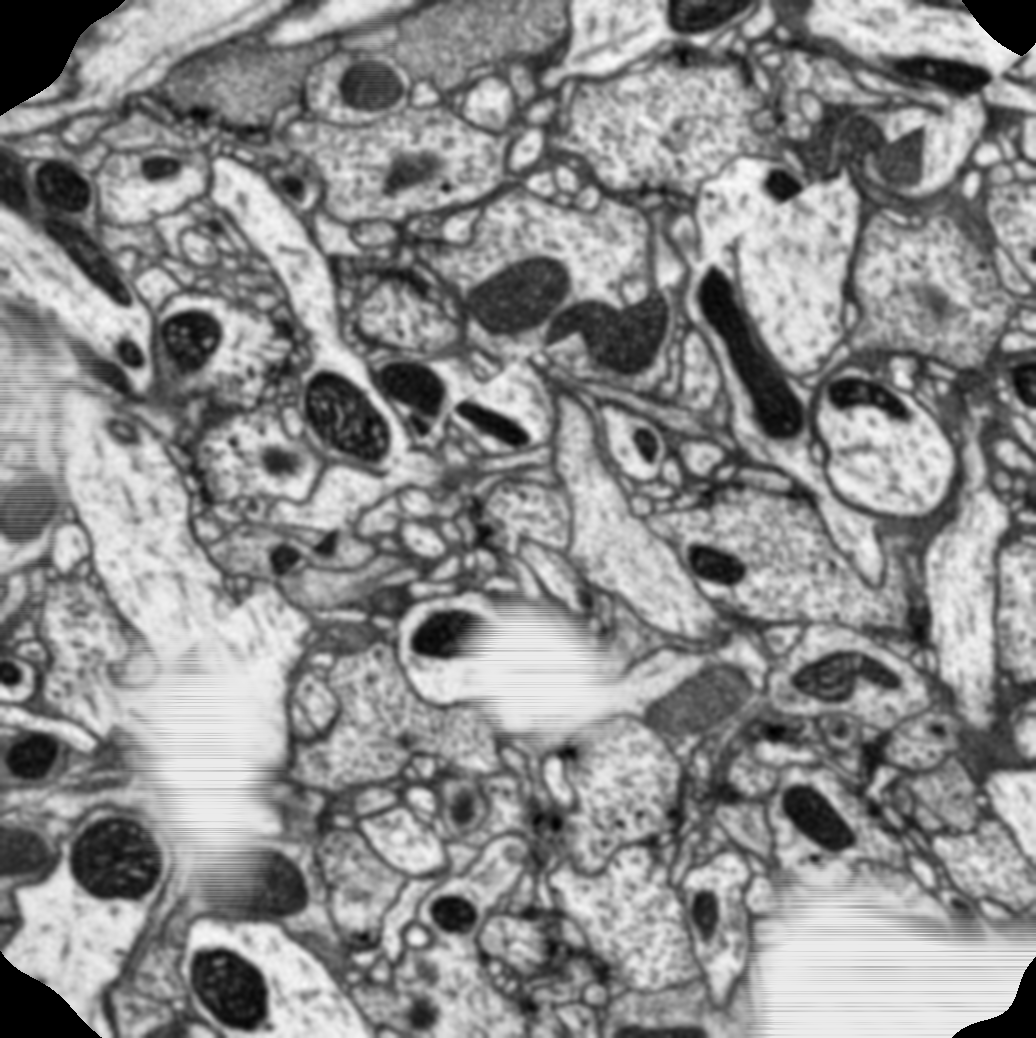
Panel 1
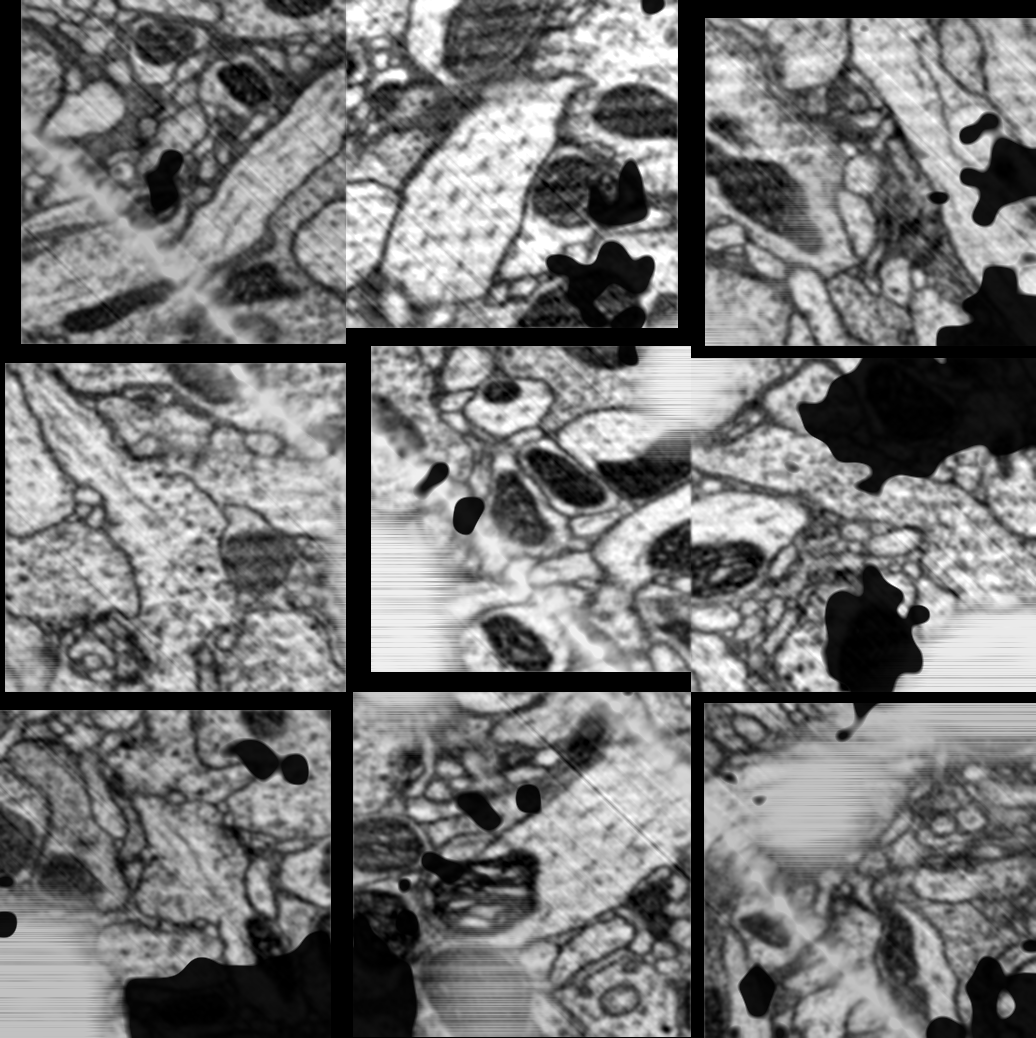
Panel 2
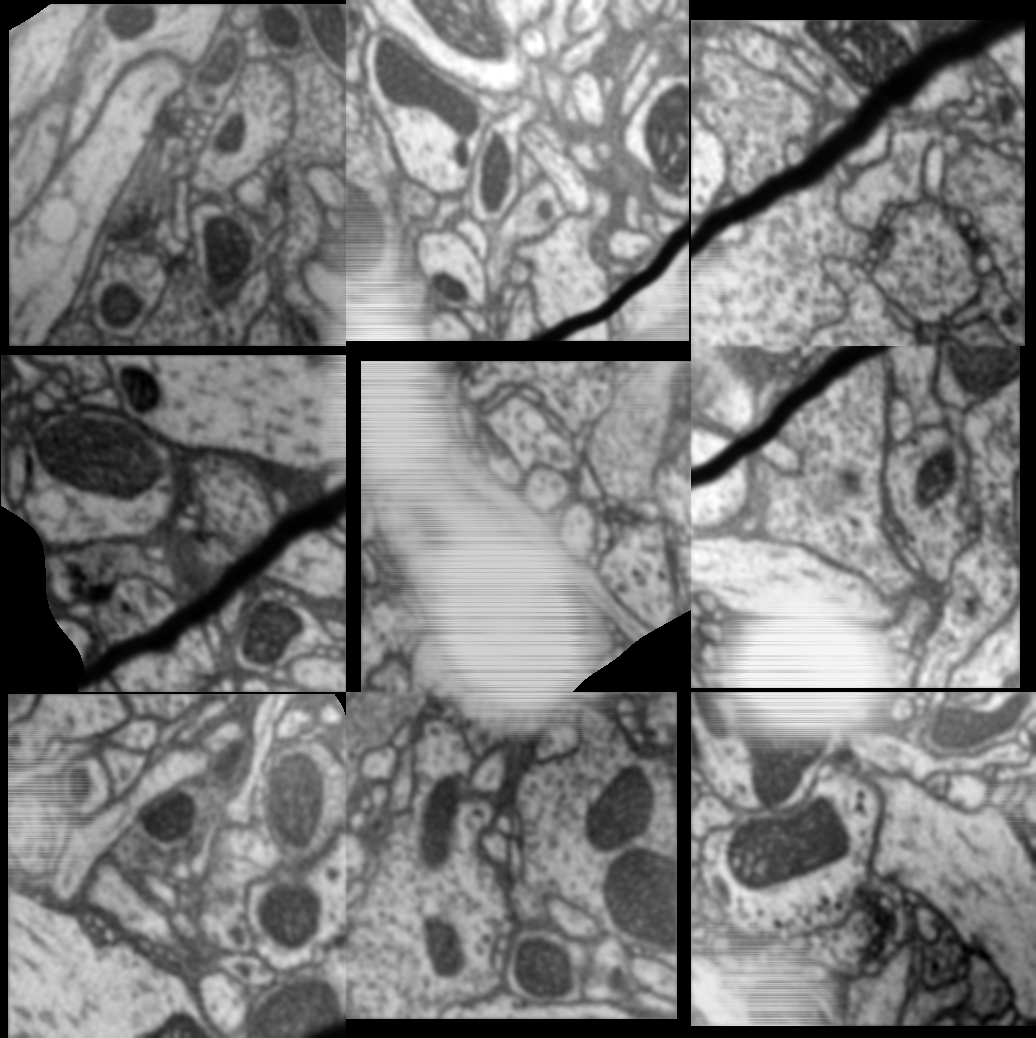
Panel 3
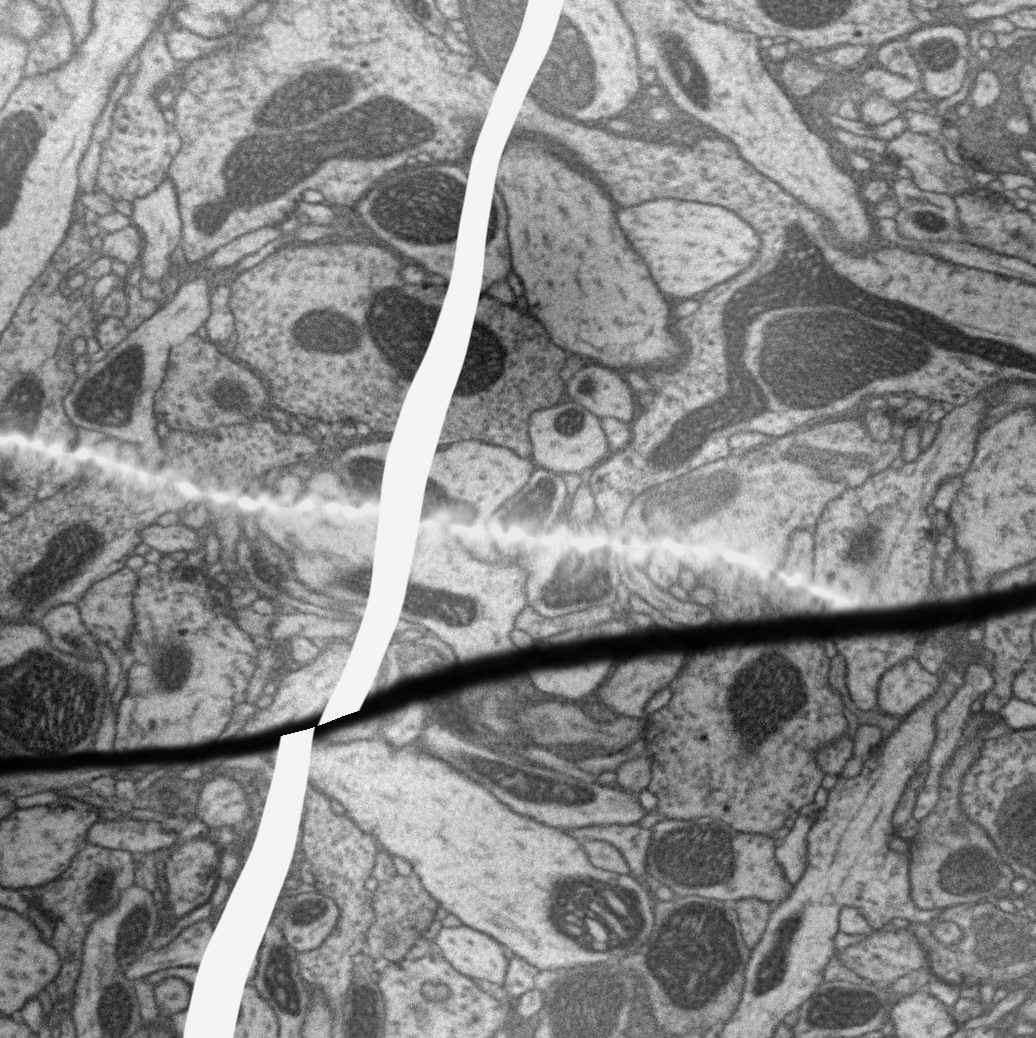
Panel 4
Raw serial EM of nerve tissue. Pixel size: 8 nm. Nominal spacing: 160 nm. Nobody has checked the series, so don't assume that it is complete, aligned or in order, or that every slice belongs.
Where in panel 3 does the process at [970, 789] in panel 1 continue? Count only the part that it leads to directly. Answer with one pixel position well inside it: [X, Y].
[393, 678]

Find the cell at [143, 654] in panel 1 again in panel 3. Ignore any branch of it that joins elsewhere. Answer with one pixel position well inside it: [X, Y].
[88, 843]

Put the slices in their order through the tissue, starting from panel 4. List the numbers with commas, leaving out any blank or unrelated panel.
4, 2, 3, 1

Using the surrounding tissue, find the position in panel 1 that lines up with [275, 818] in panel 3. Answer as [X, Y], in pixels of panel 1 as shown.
[43, 838]

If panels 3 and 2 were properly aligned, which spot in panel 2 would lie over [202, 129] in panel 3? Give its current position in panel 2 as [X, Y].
[1030, 453]

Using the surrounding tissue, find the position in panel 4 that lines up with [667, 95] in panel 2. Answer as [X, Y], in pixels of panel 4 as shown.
[344, 105]

